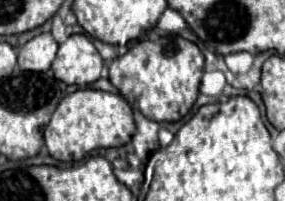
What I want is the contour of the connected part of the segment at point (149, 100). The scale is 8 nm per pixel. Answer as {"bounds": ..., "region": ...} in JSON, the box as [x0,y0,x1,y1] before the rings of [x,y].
{"bounds":[110,36,204,122],"region":[[[160,36],[158,40],[140,40],[124,56],[110,64],[110,82],[120,90],[128,104],[154,122],[182,120],[198,98],[204,56],[200,48],[180,36]]]}

